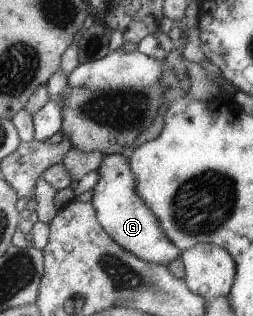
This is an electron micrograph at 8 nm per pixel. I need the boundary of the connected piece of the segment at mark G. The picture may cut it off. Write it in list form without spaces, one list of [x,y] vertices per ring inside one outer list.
[[[127,154],[107,155],[102,158],[101,165],[96,171],[99,173],[97,179],[99,183],[95,183],[90,201],[95,209],[96,221],[105,234],[123,251],[131,253],[133,257],[145,263],[166,266],[173,259],[179,258],[181,251],[165,237],[157,219],[145,207],[145,203],[135,195],[133,175],[129,171],[128,162]]]

